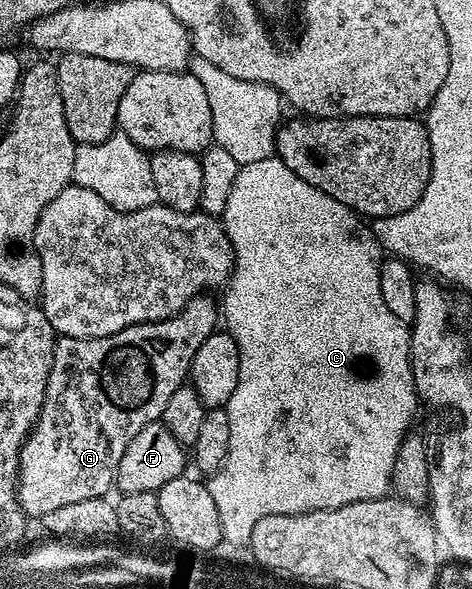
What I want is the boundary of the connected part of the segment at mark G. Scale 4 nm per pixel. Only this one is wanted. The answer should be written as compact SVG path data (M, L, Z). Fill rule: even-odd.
M201 293L196 295L178 314L163 319L160 323L130 325L110 337L102 337L101 339L57 338L50 377L46 381L46 397L42 401L42 409L36 419L36 424L32 427L28 439L20 450L20 474L18 476L16 496L20 499L20 507L25 516L32 517L32 515L36 515L36 517L43 517L54 509L62 509L62 505L74 505L74 501L98 499L107 496L109 494L108 490L113 490L116 481L116 470L122 461L122 453L126 453L130 441L134 441L134 437L138 437L138 433L142 433L142 429L146 429L146 425L157 422L163 416L166 404L169 403L174 389L185 386L186 380L189 378L194 353L198 353L198 349L202 349L206 337L210 337L218 329L218 303L216 299L214 301L208 295L211 294Z

